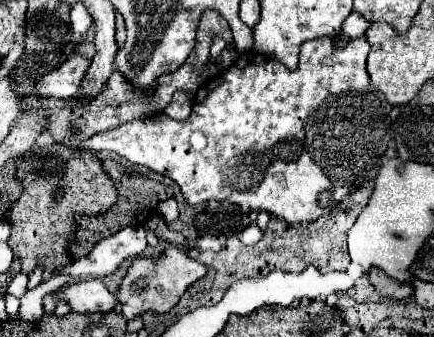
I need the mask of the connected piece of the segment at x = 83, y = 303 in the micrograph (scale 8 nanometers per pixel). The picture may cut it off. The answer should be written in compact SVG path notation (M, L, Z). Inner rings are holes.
M98 278L64 286L64 302L74 312L110 312L116 306L114 294L110 294Z

